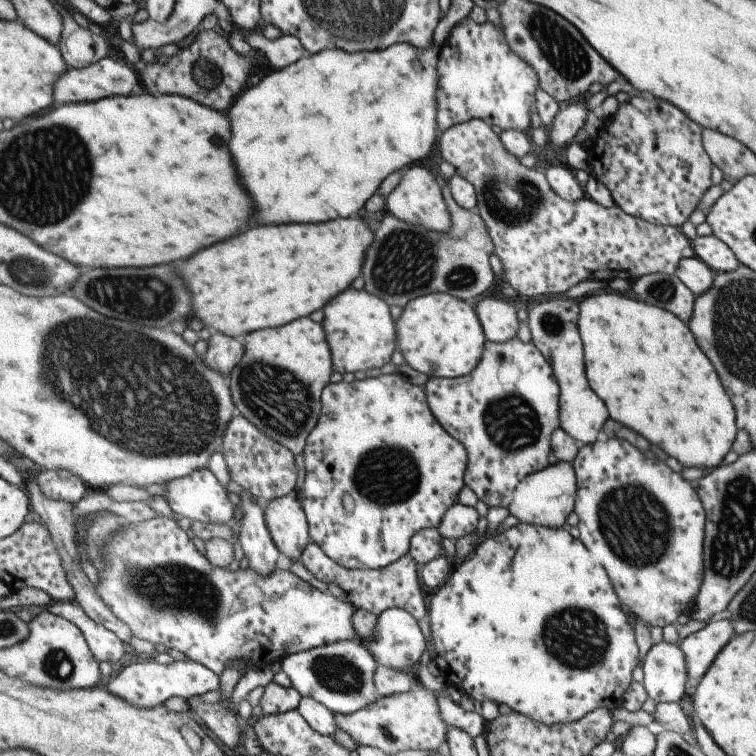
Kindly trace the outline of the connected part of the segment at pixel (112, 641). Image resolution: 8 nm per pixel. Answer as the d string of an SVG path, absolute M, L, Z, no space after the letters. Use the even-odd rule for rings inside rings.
M53 601L47 605L46 611L72 622L81 631L91 654L98 661L117 662L127 649L113 632L93 622L75 602Z

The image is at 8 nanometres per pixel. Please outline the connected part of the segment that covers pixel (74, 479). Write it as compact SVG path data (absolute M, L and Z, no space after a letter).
M43 469L34 478L44 497L74 505L89 491L84 482L74 474L64 470Z

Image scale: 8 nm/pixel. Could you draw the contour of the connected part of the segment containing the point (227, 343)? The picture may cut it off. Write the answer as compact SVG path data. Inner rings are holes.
M212 333L207 339L207 350L202 360L211 370L227 377L243 353L240 338L232 339L219 333Z

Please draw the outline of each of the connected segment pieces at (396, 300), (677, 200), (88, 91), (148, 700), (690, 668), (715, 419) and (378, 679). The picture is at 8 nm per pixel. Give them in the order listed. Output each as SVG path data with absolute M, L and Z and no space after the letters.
M447 180L439 191L451 217L450 227L443 234L397 220L389 213L383 214L378 227L373 230L374 238L364 252L360 272L364 280L364 289L369 294L378 296L388 307L399 306L399 308L403 308L405 303L411 299L434 292L447 293L471 304L473 298L481 296L493 284L493 272L489 267L489 261L487 261L489 254L493 253L493 243L483 219L474 210L461 208L452 199Z
M647 95L642 96L642 98L631 96L628 102L619 103L615 114L609 121L605 122L601 126L597 137L593 141L593 145L587 150L590 160L593 162L590 166L592 168L590 170L591 176L607 188L614 204L625 214L647 221L649 224L679 228L681 224L689 218L689 214L691 214L691 212L693 212L696 208L697 203L703 196L704 192L711 186L710 177L712 162L709 160L707 153L703 150L701 142L701 129L702 127L695 124L692 120L689 120L683 112L681 112L678 108L675 108L675 105L672 105L667 101L659 100L653 96Z
M110 57L100 58L87 67L80 69L67 69L57 80L52 92L52 108L71 103L95 102L99 99L112 96L128 97L132 95L133 88L140 84L135 77L136 70L120 61Z
M150 657L147 662L133 662L125 666L115 678L103 685L103 688L113 696L135 708L150 709L163 704L169 696L181 696L189 699L209 690L217 690L219 677L198 662L189 660L171 661L171 664L159 664Z
M723 616L707 621L701 629L677 642L684 654L686 673L701 678L709 665L714 662L715 655L733 636L731 621Z
M601 292L601 294L587 295L578 298L576 301L578 306L578 319L576 320L576 329L582 342L583 362L585 369L585 376L592 391L604 402L607 408L609 418L621 422L623 426L635 430L637 434L641 434L645 440L649 440L651 444L659 446L665 454L673 456L679 464L684 467L701 467L709 472L713 468L719 466L721 459L730 450L731 443L735 438L736 429L734 423L734 408L727 393L721 388L715 370L711 368L709 360L705 358L705 354L697 348L691 331L687 324L675 318L671 312L663 310L662 308L644 303L642 300L635 300L623 294L615 294L615 292Z
M377 664L373 673L373 684L378 696L404 693L417 682L415 669L411 671L393 670Z

